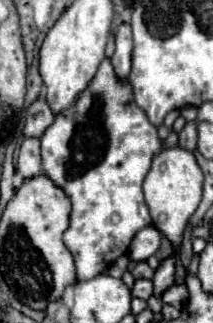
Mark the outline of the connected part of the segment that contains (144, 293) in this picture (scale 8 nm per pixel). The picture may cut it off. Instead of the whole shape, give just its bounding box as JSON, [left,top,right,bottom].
[131,279,153,299]

